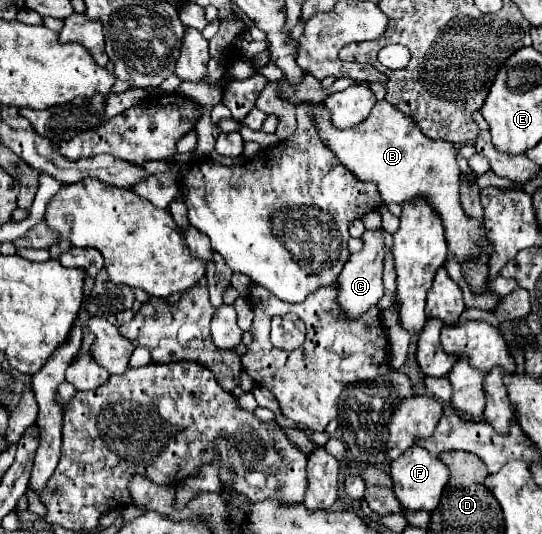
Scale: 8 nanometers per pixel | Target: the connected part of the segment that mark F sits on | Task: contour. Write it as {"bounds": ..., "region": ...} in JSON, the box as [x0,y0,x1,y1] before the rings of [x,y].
{"bounds":[390,446,450,512],"region":[[[410,446],[398,460],[390,462],[390,476],[394,482],[394,492],[396,492],[396,496],[404,508],[410,508],[410,510],[422,510],[424,508],[424,510],[432,512],[440,504],[442,492],[448,486],[450,470],[440,458],[432,456],[424,448]]]}

